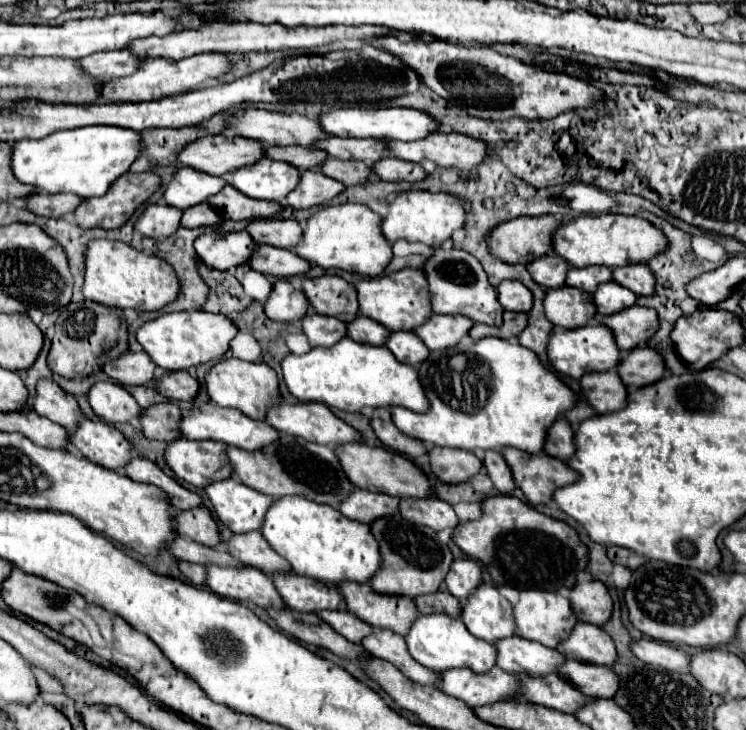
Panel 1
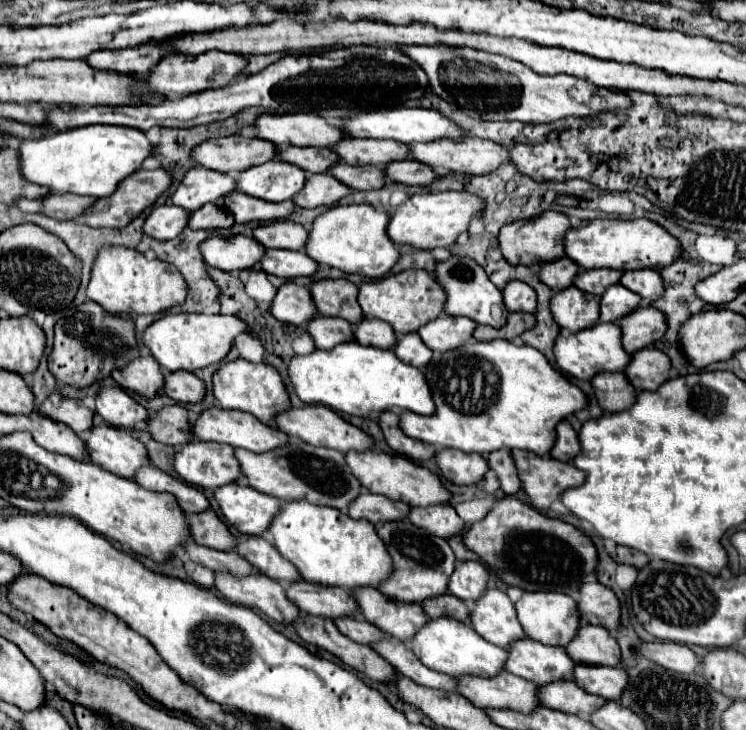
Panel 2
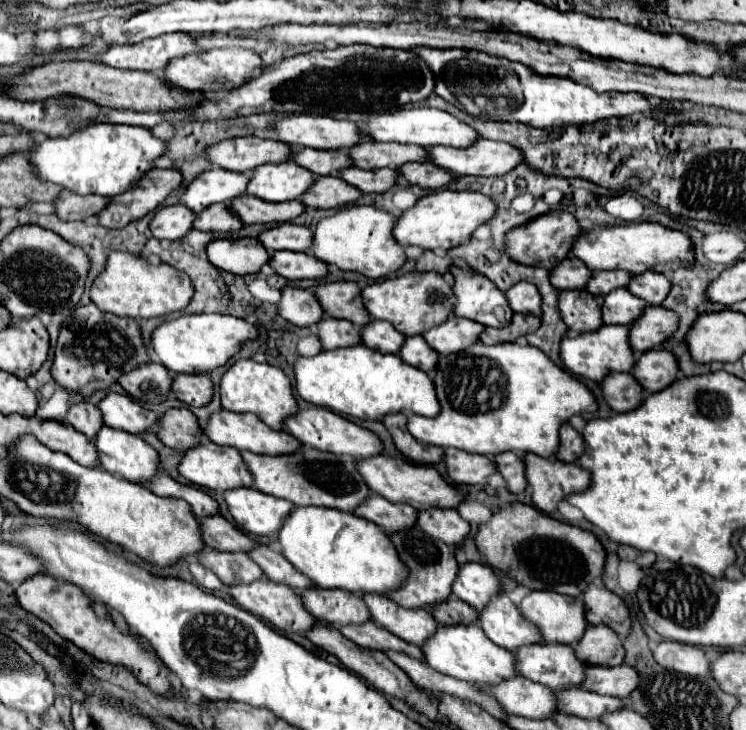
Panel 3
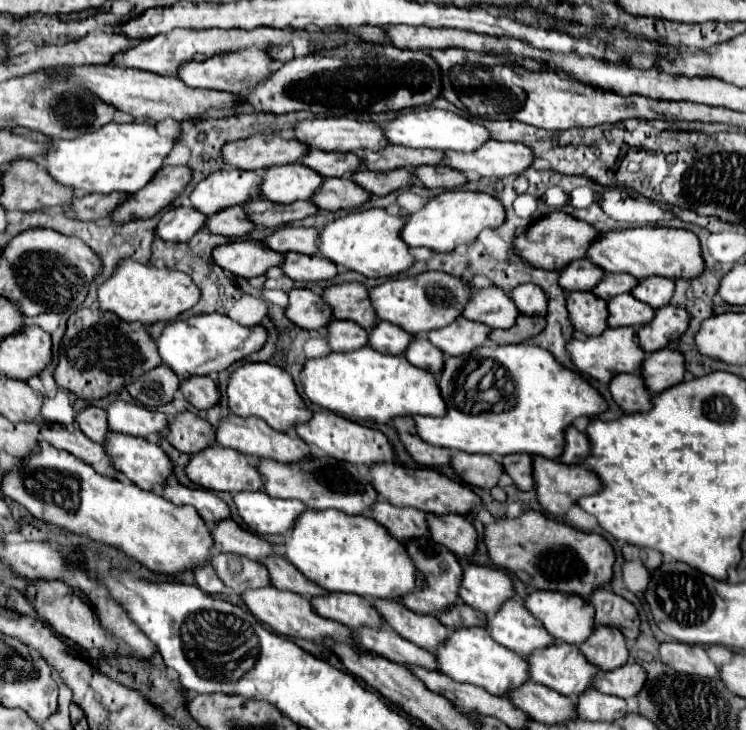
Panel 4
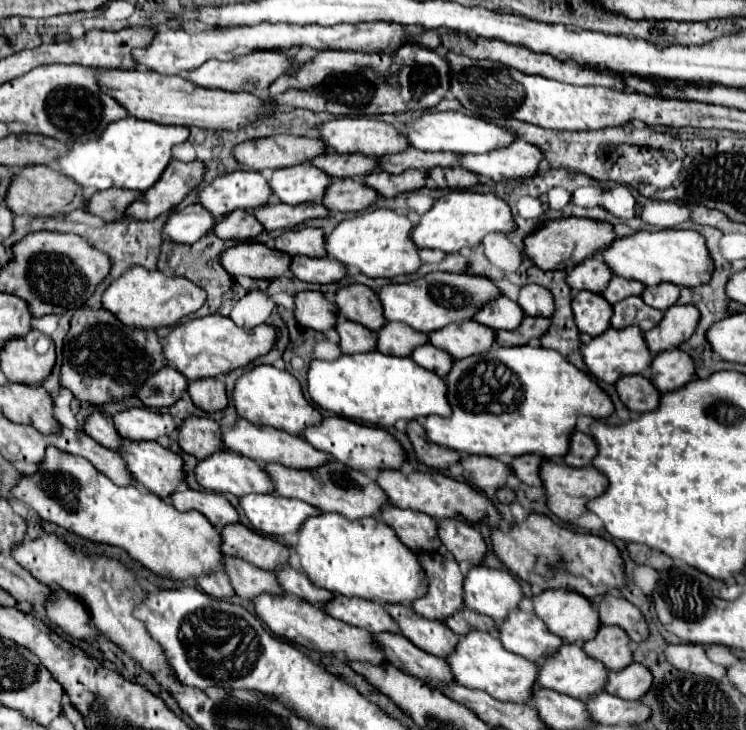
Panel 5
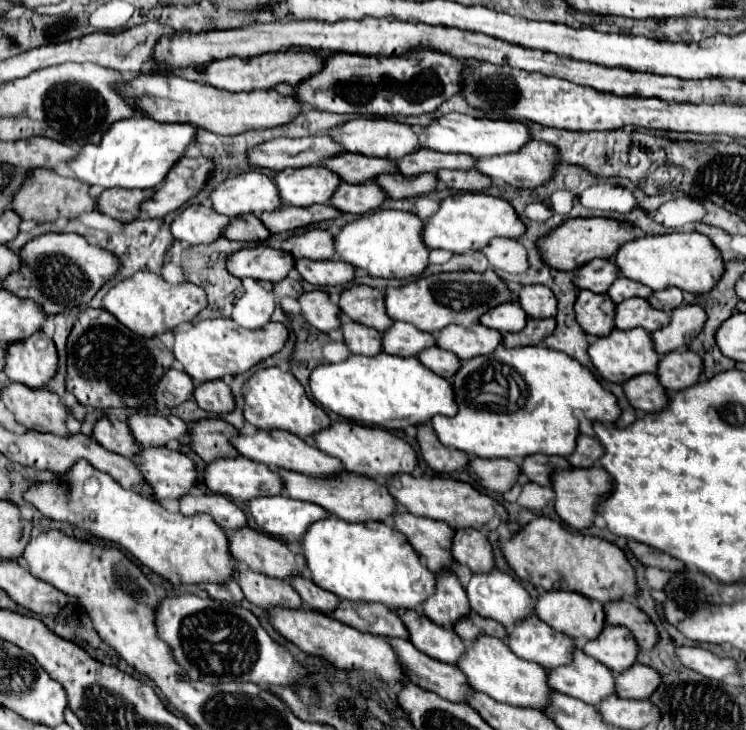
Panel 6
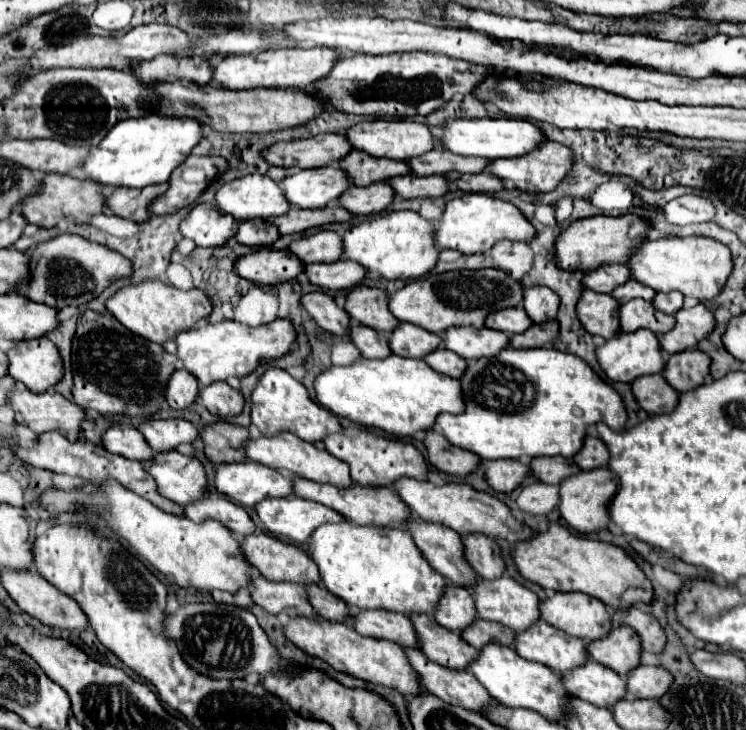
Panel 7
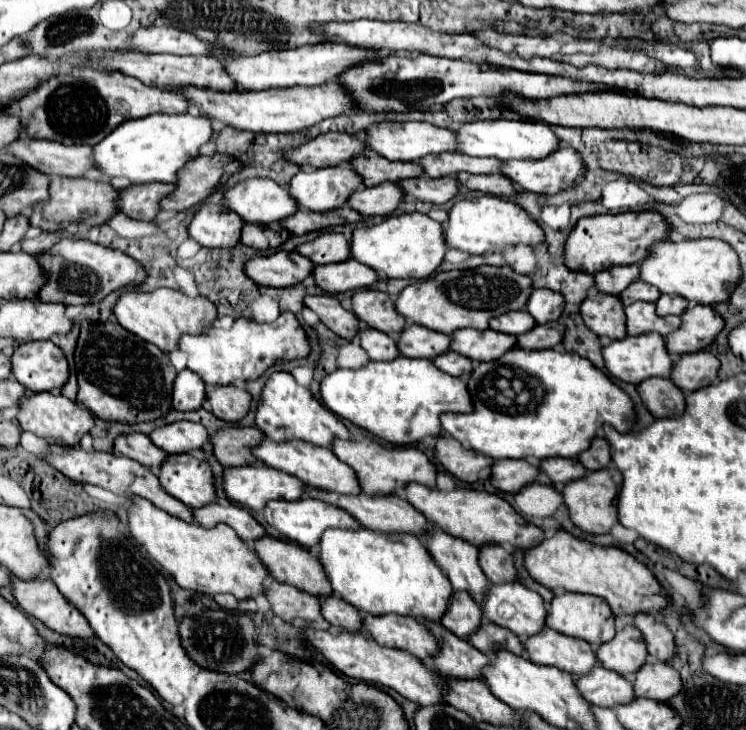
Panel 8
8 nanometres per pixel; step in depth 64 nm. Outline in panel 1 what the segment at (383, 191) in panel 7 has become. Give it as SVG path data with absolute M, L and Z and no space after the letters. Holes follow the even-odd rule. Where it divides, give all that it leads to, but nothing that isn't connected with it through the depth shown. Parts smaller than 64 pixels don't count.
M306 170L302 172L300 178L300 188L292 190L286 196L288 206L292 208L312 208L312 206L322 206L326 202L330 202L334 196L338 196L340 192L344 192L344 184L324 176L322 172L314 172L314 170Z

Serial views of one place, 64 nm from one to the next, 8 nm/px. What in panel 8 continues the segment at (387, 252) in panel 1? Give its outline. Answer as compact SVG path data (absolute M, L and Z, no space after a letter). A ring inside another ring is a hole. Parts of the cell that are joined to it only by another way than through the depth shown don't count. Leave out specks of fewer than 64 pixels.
M412 212L400 216L388 216L382 224L360 226L352 234L352 258L386 274L386 278L430 278L444 260L448 246L444 244L442 224L426 214Z

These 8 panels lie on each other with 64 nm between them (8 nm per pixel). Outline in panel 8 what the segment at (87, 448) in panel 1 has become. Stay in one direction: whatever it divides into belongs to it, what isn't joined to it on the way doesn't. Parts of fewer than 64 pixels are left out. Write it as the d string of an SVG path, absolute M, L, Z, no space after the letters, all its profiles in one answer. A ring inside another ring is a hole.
M172 454L160 468L162 488L188 508L202 508L216 500L216 486L208 462L190 454Z

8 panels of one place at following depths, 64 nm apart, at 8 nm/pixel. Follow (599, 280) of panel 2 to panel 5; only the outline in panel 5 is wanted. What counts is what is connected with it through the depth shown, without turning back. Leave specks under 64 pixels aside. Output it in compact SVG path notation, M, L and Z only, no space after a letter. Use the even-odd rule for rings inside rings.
M614 276L608 284L608 288L602 292L602 296L610 302L610 304L616 304L618 300L624 300L628 296L642 296L644 292L644 284L636 282L636 280L626 280L626 278L620 278L620 276Z

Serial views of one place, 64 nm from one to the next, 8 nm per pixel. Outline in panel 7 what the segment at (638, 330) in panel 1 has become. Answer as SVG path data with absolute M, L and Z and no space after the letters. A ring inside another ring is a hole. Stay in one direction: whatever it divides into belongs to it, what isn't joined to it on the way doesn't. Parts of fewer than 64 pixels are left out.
M698 304L694 308L682 308L680 312L676 312L676 326L670 332L658 336L662 350L674 354L696 348L696 344L704 340L708 332L712 332L714 322L716 320L712 320L712 312L708 312L704 304Z

